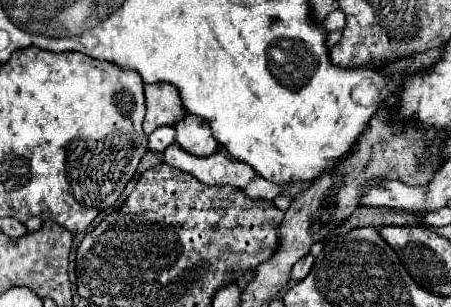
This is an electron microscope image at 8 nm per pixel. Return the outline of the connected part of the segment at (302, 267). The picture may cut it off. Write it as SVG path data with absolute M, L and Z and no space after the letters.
M307 254L307 256L303 256L295 266L293 266L293 272L291 272L291 280L295 280L295 282L301 282L307 274L309 274L309 270L311 270L311 266L313 266L313 256L311 254Z

